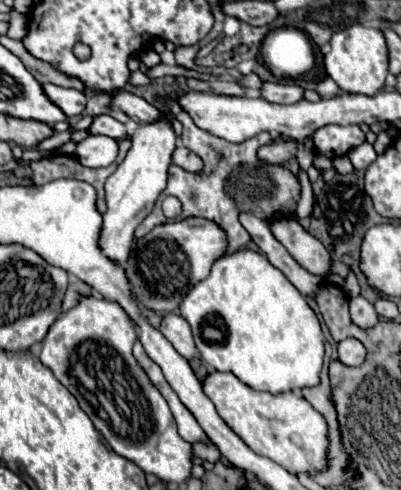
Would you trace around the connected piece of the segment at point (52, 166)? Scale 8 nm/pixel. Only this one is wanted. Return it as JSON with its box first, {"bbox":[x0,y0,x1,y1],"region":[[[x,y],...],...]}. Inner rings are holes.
{"bbox":[30,154,110,214],"region":[[[54,154],[48,158],[42,158],[38,162],[32,162],[30,168],[34,170],[34,184],[46,184],[58,178],[76,178],[92,184],[98,192],[98,210],[104,214],[104,182],[110,176],[108,168],[86,168],[82,166],[74,156],[70,154]]]}

